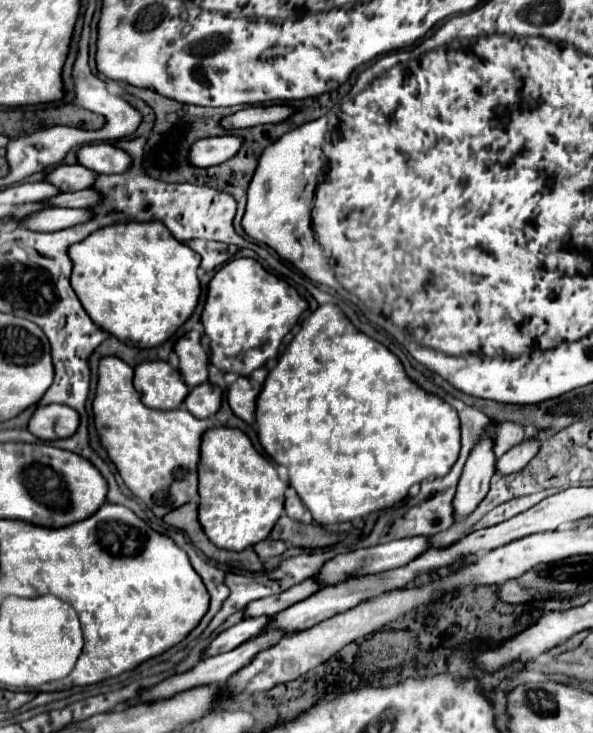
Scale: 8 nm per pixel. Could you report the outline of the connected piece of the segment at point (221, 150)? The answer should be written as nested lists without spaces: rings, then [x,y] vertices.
[[[234,134],[216,136],[216,138],[202,138],[194,142],[194,146],[188,152],[188,162],[196,168],[210,168],[226,162],[238,152],[238,146],[242,146],[242,138]]]

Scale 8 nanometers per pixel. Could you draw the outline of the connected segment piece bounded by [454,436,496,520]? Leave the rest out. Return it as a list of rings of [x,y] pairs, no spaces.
[[[484,436],[478,446],[472,450],[462,478],[458,482],[458,492],[454,498],[454,518],[462,520],[470,516],[476,506],[482,502],[482,498],[488,494],[492,476],[494,476],[494,452],[492,452],[494,440],[490,436]]]

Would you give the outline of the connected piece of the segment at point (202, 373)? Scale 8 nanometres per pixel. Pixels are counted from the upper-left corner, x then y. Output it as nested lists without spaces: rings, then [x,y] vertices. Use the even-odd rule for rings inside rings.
[[[190,330],[176,340],[174,352],[180,358],[178,370],[186,386],[198,386],[208,380],[208,354],[202,348],[200,334],[196,330]]]

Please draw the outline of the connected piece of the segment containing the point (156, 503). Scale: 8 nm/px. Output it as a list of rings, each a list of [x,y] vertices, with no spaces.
[[[104,356],[98,362],[92,410],[98,440],[118,468],[124,484],[156,516],[164,516],[198,496],[200,438],[212,426],[212,420],[198,420],[186,408],[170,412],[146,408],[132,386],[132,368],[116,356]]]

